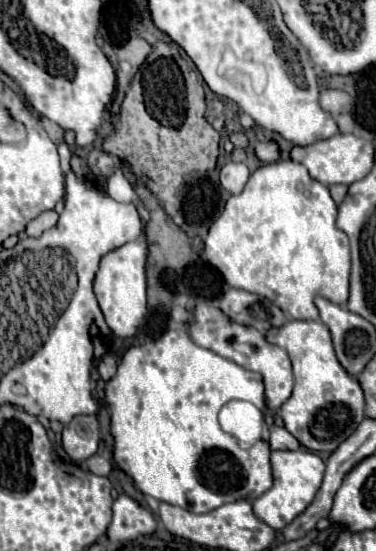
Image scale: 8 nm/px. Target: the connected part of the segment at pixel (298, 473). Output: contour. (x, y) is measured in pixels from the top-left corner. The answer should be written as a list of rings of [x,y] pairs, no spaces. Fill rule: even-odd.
[[[300,448],[294,452],[276,450],[276,452],[272,452],[270,460],[272,460],[272,472],[274,472],[274,486],[268,492],[264,492],[260,498],[256,498],[252,508],[254,508],[254,514],[262,522],[272,526],[274,530],[282,530],[300,512],[304,512],[304,508],[308,508],[308,504],[314,500],[314,496],[320,490],[320,484],[324,480],[324,462],[318,454],[314,454],[306,448]]]

